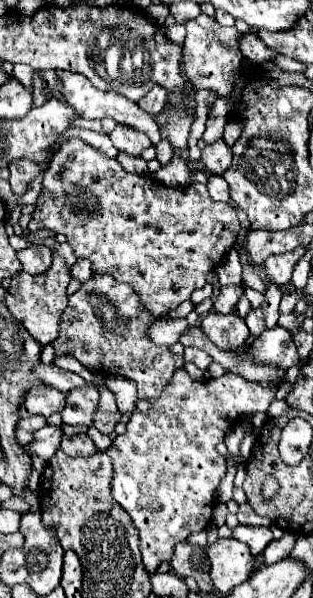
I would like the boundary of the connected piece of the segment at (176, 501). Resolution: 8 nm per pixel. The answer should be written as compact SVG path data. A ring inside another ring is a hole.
M176 369L174 371L174 377L170 379L170 383L166 385L166 389L162 391L162 395L156 399L156 401L138 401L136 403L136 411L132 413L130 421L126 423L126 433L124 435L118 435L110 449L106 451L112 459L112 465L114 465L114 477L112 477L112 497L118 505L122 505L122 509L132 517L132 523L134 527L140 531L140 553L142 553L142 563L144 563L144 569L148 573L154 573L158 569L158 565L162 561L170 561L172 557L172 549L178 541L186 541L186 537L194 531L202 531L210 525L212 521L212 509L214 509L214 495L216 495L216 489L220 485L220 479L222 475L226 473L226 459L216 451L216 445L224 441L224 435L232 429L232 425L242 419L245 415L254 413L266 413L270 403L274 401L276 397L276 387L270 385L270 387L264 387L264 385L258 385L258 383L252 383L252 381L246 381L242 379L238 373L232 373L232 371L226 371L222 377L218 379L208 379L208 381L194 381L188 377L188 373L184 369Z

